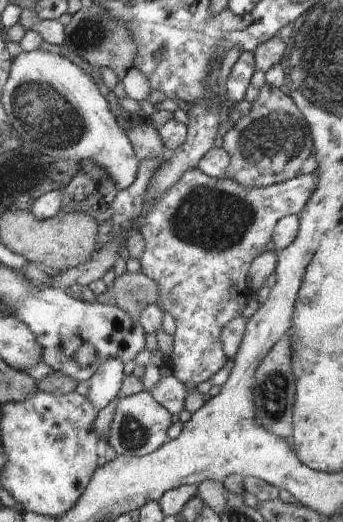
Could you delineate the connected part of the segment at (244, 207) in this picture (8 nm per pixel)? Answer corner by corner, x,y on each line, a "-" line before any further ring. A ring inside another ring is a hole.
195,167
185,170
166,192
159,194
155,204
149,194
144,197
144,214
138,217
138,231
145,241
143,253
138,258
140,272
157,283
156,304
164,313
173,315
176,321
173,351
167,363
184,385
196,387
226,364
228,357
219,338
223,326
241,316
247,300
253,297
246,280
251,262
265,252
265,245
272,241
278,221
291,214
298,216
317,187
318,171
267,187
248,188
227,178
209,177

